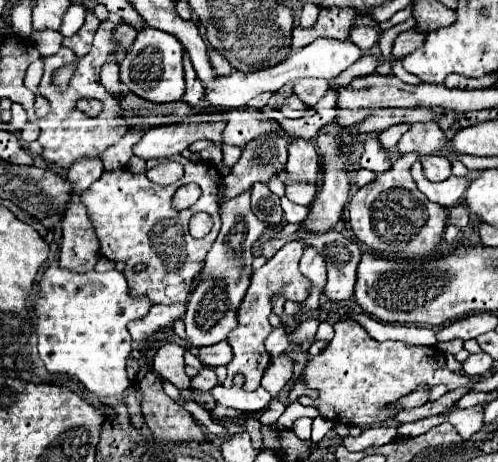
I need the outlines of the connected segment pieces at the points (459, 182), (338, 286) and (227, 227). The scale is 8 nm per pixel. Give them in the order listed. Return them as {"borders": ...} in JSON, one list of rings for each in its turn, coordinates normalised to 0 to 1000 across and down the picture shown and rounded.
{"borders":[[[[833,348],[829,361],[825,361],[825,379],[829,379],[837,405],[857,422],[857,431],[865,431],[869,439],[882,439],[882,444],[890,444],[890,448],[898,448],[898,452],[922,444],[922,435],[926,435],[926,426],[930,426],[930,418],[934,418],[934,405],[938,405],[950,387],[958,387],[962,374],[966,374],[966,366],[962,366],[962,370],[942,370],[934,383],[914,383],[914,379],[906,379],[906,383],[894,387],[894,392],[869,396],[869,392],[857,392],[857,387],[853,387],[849,361],[845,361],[841,348]]],[[[661,500],[637,517],[629,513],[629,526],[633,530],[624,535],[633,535],[657,569],[657,617],[649,634],[669,652],[701,647],[709,639],[713,591],[725,565],[721,530],[681,500]]],[[[500,413],[452,435],[444,444],[444,500],[412,556],[412,578],[400,595],[396,621],[384,630],[371,673],[371,716],[376,734],[392,751],[432,747],[452,738],[456,725],[476,708],[476,669],[488,656],[488,643],[500,626],[500,604],[508,595],[508,526],[520,522],[528,500],[540,491],[532,478],[520,478],[516,465],[504,457]]]]}

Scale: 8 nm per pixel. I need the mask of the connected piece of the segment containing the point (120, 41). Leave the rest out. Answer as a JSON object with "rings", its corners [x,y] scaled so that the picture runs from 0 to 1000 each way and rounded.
{"rings":[[[239,50],[239,58],[227,63],[227,84],[231,84],[231,93],[235,93],[243,106],[251,106],[251,110],[267,97],[271,80],[275,80],[275,63],[263,58],[259,50]]]}

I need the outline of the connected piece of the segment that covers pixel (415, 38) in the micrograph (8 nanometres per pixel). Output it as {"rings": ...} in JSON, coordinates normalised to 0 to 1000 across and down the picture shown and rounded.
{"rings":[[[821,63],[821,67],[801,71],[801,80],[789,93],[789,119],[793,123],[813,123],[817,115],[849,102],[853,80],[857,80],[857,71],[841,67],[841,63]]]}

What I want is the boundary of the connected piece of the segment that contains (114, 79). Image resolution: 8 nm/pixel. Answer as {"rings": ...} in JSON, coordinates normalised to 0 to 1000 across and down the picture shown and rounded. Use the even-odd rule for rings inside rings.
{"rings":[[[211,136],[203,145],[203,180],[231,210],[239,206],[239,197],[247,197],[243,175],[239,175],[239,141],[235,136]]]}

